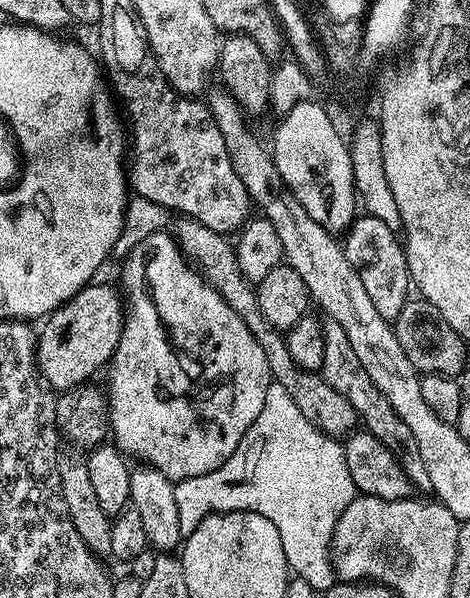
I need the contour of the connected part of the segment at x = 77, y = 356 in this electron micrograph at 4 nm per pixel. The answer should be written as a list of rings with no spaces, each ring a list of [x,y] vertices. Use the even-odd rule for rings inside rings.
[[[93,282],[75,297],[56,309],[43,321],[44,329],[39,329],[36,338],[36,367],[47,387],[57,393],[67,392],[70,388],[79,388],[81,384],[91,381],[96,371],[103,369],[111,361],[124,329],[126,305],[120,301],[121,293],[108,284]]]

